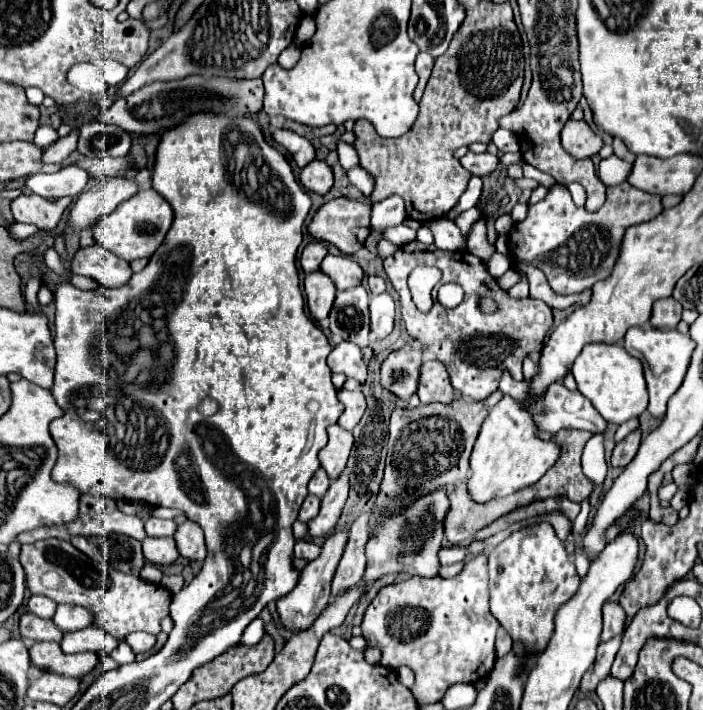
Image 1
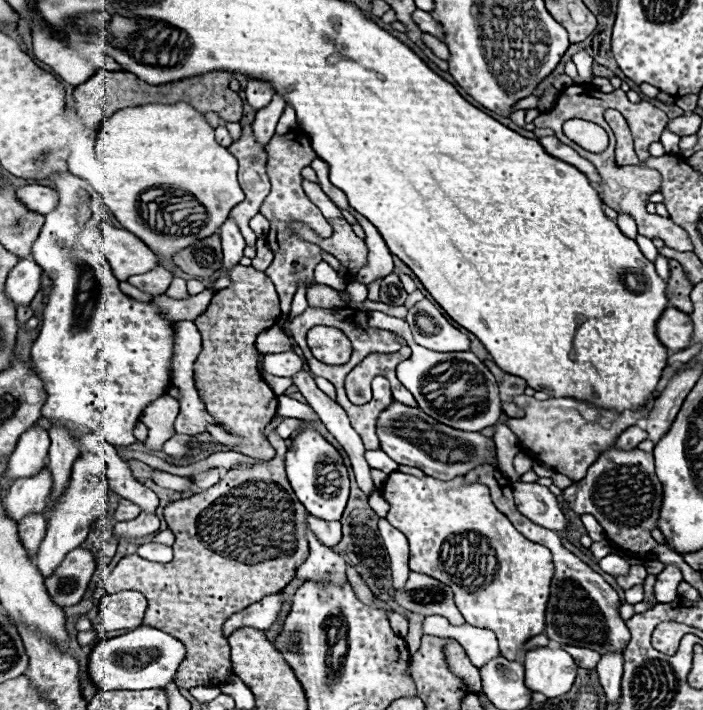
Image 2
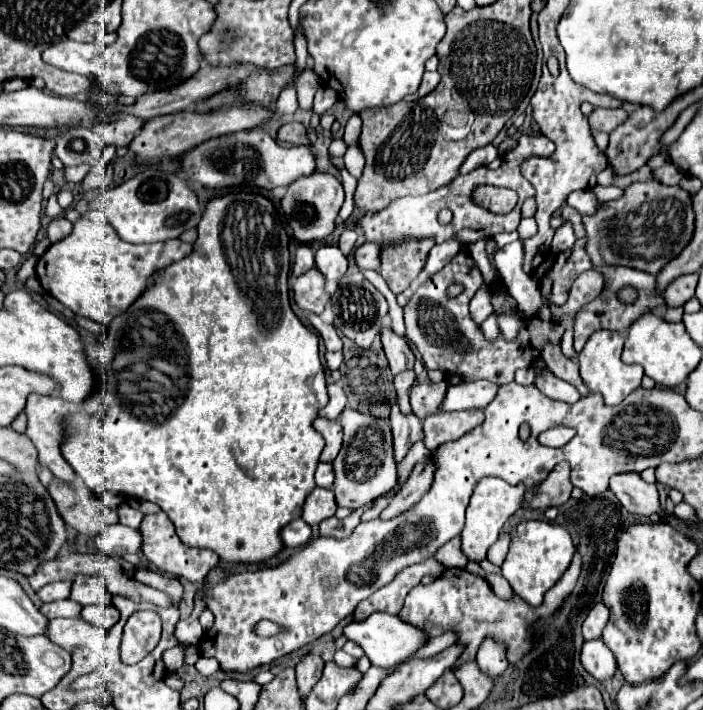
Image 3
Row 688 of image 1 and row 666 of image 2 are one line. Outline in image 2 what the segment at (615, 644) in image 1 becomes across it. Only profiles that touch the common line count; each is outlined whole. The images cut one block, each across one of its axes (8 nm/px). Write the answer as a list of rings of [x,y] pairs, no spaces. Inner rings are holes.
[[[562,646],[574,660],[580,668],[596,668],[598,660],[600,660],[600,654],[598,652],[592,652],[590,648],[580,648],[580,646]]]

